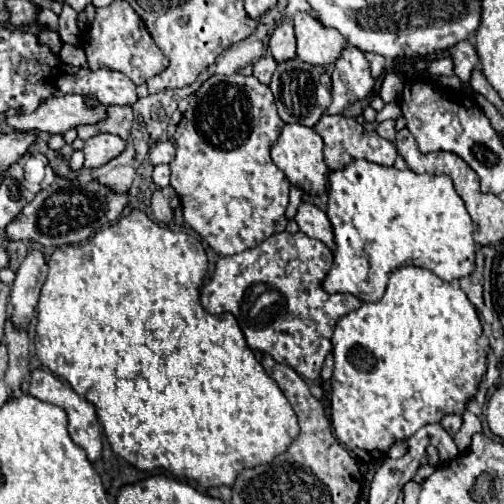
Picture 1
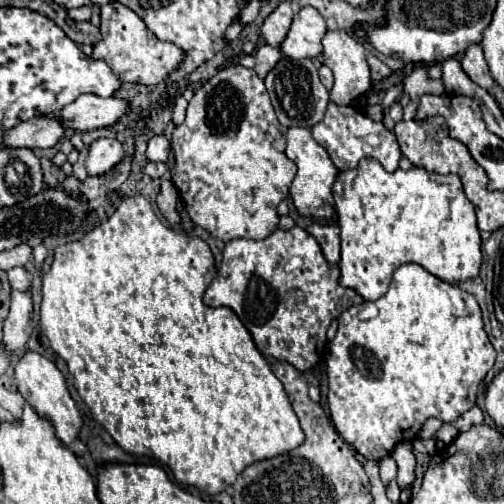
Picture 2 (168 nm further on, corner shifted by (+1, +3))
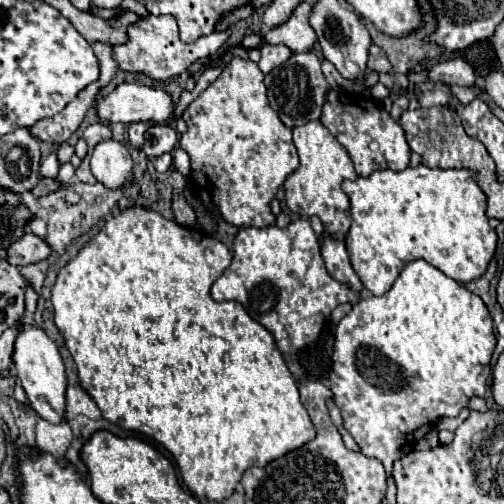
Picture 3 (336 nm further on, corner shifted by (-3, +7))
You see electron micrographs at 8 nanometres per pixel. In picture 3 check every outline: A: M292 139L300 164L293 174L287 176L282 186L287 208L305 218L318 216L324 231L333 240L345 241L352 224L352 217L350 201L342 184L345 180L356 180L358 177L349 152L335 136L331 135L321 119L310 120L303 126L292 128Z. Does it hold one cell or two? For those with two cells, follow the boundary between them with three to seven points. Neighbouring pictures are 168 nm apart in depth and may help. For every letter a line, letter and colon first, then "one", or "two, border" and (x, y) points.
A: one

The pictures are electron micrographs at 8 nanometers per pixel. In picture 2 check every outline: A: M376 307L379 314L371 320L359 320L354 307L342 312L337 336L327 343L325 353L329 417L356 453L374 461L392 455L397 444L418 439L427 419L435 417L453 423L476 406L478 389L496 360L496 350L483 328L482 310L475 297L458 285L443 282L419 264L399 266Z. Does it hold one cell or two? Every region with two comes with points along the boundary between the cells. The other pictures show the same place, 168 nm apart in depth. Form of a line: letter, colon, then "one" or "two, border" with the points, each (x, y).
A: one

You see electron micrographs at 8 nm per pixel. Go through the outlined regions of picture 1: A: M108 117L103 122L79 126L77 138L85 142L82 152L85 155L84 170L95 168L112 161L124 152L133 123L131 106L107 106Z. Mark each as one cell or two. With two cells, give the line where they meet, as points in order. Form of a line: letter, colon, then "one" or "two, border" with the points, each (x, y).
A: two, border (124, 140), (117, 134), (99, 133), (84, 141)

